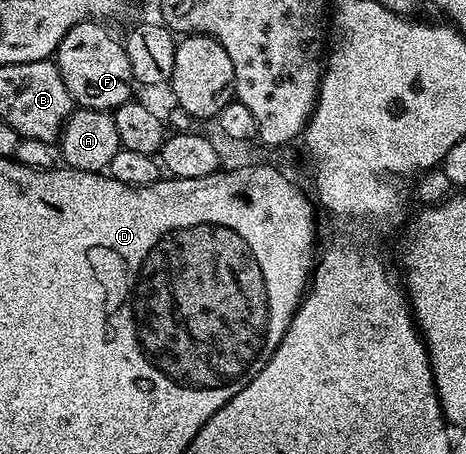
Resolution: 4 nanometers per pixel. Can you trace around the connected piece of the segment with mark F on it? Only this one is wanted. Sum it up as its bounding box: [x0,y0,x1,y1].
[54,19,134,112]

